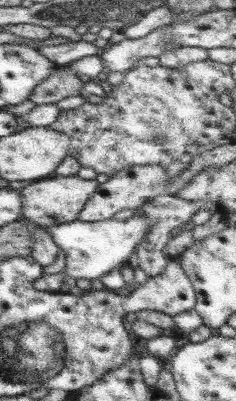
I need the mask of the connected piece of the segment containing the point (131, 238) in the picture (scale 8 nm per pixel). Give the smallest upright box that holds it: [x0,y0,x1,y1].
[46,212,150,280]

